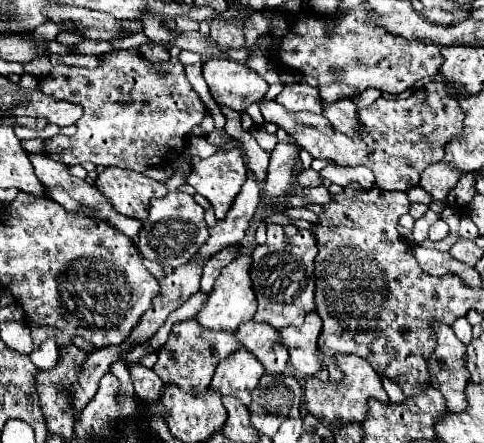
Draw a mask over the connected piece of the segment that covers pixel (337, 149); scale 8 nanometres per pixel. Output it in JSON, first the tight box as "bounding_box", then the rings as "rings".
{"bounding_box":[262,81,464,191],"rings":[[[432,81],[428,85],[424,85],[415,93],[412,93],[408,99],[386,99],[380,97],[376,103],[372,103],[370,107],[358,109],[358,133],[354,137],[348,137],[336,129],[332,129],[328,125],[328,121],[322,115],[310,113],[310,111],[300,111],[300,113],[288,113],[282,105],[278,105],[276,101],[262,101],[262,117],[266,123],[276,123],[278,127],[282,127],[286,133],[290,133],[306,151],[312,153],[312,157],[318,159],[330,159],[330,161],[340,161],[340,165],[364,165],[368,167],[374,177],[376,177],[376,185],[380,189],[400,189],[406,191],[410,187],[416,187],[420,181],[420,173],[432,165],[438,163],[440,157],[444,157],[444,145],[460,131],[464,113],[458,107],[456,99],[450,99],[444,91],[444,83]]]}

